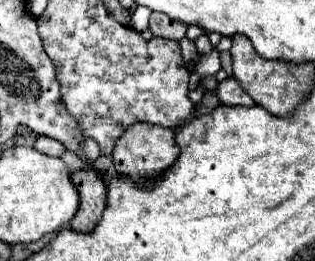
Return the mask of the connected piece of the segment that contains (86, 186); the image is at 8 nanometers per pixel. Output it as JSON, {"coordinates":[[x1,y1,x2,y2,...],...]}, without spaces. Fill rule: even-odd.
{"coordinates":[[87,169,87,171,75,171,71,175,77,191,79,191,79,211,71,221,71,229,79,231,79,233,89,233,95,229,95,225,99,223,103,209,107,205,107,187,103,185,101,177]]}

